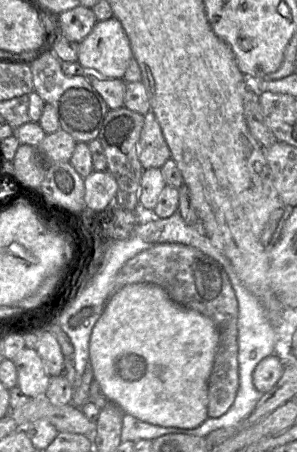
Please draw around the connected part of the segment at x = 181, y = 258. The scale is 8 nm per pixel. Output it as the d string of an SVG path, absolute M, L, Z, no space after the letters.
M164 243L143 250L129 259L115 278L111 296L124 286L137 283L160 286L177 304L197 311L215 323L219 331L219 343L208 382L208 416L222 416L232 406L239 388L238 302L224 267L194 247Z

